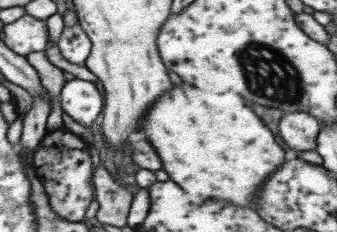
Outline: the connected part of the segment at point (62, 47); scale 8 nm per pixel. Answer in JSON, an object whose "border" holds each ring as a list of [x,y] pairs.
{"border":[[[73,24],[69,28],[62,28],[60,37],[55,43],[61,56],[71,64],[83,65],[89,54],[91,43],[83,32],[80,24]]]}

